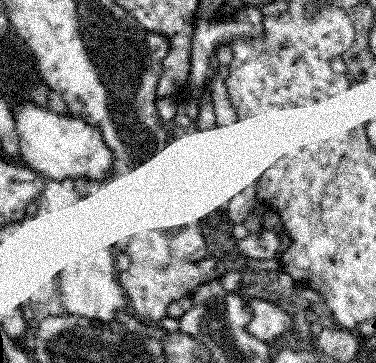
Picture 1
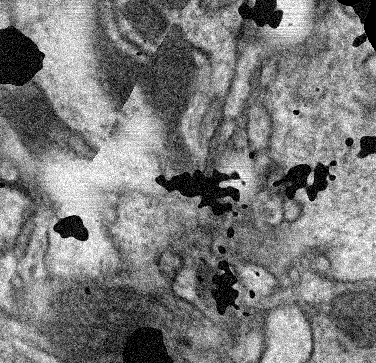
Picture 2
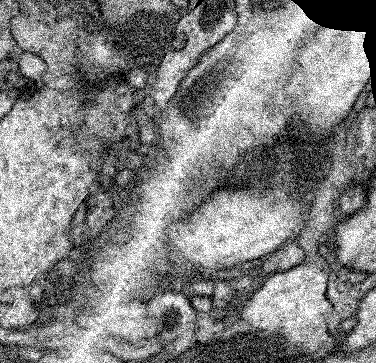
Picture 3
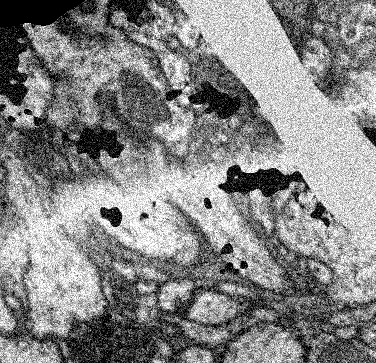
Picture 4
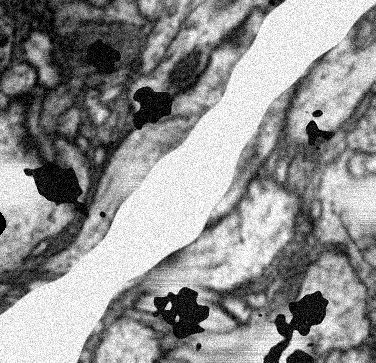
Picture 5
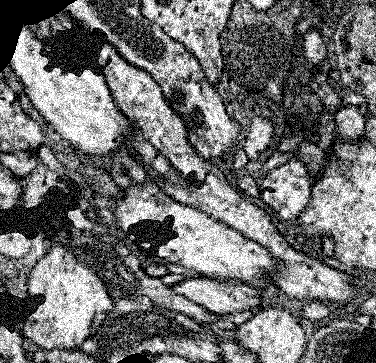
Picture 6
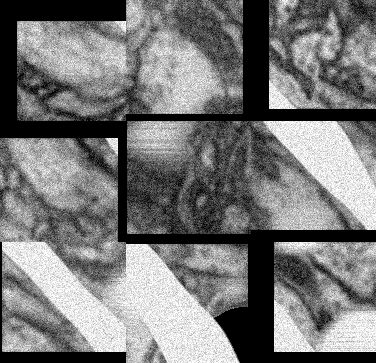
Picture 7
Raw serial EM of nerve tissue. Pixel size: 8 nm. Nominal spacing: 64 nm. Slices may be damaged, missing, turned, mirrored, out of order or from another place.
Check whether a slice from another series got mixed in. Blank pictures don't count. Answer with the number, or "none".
none

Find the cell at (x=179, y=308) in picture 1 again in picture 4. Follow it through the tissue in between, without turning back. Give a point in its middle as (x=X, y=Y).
(x=144, y=287)

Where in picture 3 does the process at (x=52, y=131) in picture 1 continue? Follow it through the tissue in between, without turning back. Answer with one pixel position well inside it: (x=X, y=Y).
(x=238, y=231)

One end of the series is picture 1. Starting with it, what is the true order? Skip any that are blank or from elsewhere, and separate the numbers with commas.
1, 2, 3, 4, 5, 6, 7

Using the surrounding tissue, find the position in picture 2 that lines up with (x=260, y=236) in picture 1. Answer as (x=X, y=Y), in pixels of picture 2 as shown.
(x=262, y=201)

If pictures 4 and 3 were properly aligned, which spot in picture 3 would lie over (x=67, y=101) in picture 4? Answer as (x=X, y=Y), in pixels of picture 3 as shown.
(x=256, y=104)

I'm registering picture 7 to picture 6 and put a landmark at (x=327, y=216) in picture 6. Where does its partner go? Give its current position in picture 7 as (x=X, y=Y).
(x=361, y=63)

